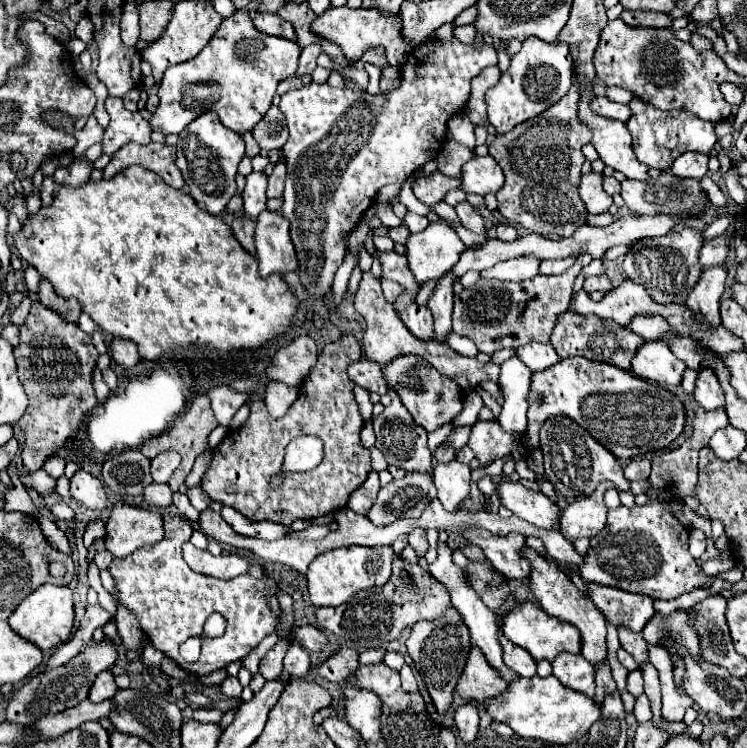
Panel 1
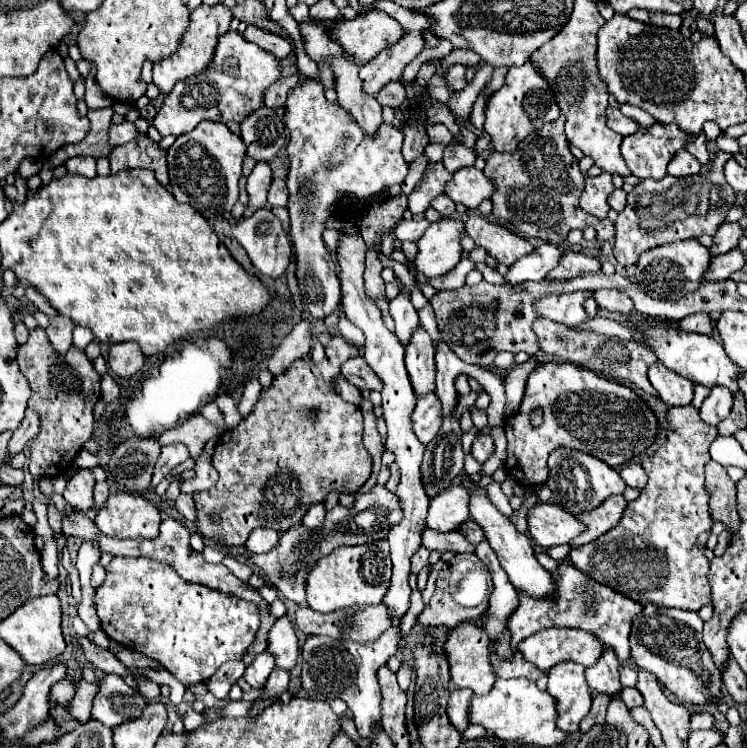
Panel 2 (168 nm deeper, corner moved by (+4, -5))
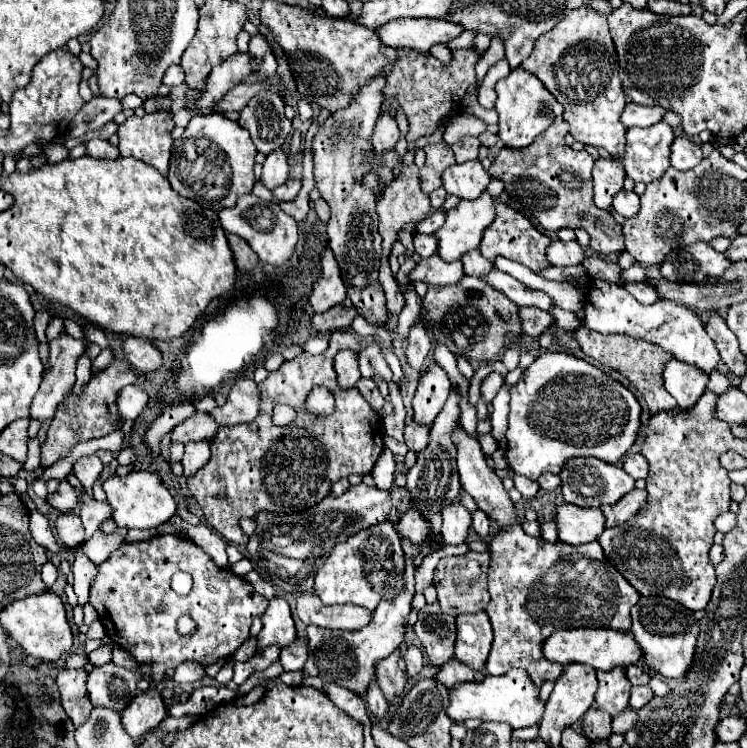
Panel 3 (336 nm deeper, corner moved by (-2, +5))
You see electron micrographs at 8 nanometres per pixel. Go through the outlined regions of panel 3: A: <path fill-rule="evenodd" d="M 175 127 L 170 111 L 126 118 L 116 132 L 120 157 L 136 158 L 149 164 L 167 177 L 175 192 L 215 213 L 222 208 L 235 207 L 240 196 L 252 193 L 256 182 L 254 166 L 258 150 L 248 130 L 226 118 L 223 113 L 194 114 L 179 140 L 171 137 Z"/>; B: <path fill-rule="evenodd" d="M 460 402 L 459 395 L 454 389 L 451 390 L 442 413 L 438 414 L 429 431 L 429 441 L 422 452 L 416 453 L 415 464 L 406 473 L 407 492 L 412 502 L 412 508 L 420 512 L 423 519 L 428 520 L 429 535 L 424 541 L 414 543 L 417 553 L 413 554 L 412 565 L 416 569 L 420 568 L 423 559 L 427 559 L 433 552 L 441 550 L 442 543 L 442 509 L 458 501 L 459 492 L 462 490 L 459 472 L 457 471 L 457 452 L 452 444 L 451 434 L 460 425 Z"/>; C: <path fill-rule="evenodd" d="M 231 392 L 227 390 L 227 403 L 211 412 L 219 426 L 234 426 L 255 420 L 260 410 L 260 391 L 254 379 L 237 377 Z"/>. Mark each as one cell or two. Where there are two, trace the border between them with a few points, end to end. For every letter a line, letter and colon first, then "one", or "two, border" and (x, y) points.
A: two, border (174, 140), (172, 142), (166, 175)
B: one
C: one

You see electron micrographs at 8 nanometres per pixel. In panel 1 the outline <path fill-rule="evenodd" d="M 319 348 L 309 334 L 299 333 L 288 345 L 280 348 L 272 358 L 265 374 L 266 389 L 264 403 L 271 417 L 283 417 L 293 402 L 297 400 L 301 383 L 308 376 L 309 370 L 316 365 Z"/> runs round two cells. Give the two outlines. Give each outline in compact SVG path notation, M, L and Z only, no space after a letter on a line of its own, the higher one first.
M299 333L288 345L280 348L272 358L265 381L282 381L290 387L300 386L316 365L319 348L309 334Z
M268 381L263 400L271 417L283 417L293 402L297 400L299 389L300 386L290 387L282 384L282 381Z

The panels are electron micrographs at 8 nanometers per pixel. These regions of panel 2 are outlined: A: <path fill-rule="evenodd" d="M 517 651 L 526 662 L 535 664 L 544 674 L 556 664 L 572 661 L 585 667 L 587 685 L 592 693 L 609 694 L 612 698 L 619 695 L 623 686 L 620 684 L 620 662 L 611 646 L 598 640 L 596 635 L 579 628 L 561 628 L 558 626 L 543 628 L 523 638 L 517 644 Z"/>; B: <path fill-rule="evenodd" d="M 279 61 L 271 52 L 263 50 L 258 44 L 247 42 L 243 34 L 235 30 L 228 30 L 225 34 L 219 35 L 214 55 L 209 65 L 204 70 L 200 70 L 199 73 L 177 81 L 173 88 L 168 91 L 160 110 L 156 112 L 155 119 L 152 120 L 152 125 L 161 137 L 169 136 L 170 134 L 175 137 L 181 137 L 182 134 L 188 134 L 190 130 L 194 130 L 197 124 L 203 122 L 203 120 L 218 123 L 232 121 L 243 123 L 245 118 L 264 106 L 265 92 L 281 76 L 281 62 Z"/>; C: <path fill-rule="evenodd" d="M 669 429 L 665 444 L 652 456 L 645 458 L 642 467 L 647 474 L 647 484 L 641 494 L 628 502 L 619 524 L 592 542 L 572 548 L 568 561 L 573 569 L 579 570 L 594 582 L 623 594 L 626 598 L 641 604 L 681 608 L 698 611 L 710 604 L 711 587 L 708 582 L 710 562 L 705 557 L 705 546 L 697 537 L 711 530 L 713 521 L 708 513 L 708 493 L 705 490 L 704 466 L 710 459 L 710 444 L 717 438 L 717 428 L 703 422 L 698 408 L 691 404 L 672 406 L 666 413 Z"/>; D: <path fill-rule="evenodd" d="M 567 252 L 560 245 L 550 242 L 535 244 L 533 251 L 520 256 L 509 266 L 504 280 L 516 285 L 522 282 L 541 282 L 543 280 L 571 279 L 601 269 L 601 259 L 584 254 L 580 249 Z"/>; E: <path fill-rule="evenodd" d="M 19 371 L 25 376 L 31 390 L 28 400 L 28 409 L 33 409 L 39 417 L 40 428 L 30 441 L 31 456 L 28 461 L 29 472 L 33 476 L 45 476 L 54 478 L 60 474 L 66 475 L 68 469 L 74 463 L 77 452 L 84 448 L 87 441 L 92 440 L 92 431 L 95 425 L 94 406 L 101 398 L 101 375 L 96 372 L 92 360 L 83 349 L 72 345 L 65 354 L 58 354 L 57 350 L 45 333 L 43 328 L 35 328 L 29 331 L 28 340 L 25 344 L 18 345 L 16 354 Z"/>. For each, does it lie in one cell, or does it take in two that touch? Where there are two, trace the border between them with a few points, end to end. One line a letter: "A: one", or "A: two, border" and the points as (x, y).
A: two, border (600, 641), (601, 651), (596, 660), (586, 669)
B: one
C: one
D: two, border (563, 250), (556, 265), (546, 274), (546, 279)
E: one

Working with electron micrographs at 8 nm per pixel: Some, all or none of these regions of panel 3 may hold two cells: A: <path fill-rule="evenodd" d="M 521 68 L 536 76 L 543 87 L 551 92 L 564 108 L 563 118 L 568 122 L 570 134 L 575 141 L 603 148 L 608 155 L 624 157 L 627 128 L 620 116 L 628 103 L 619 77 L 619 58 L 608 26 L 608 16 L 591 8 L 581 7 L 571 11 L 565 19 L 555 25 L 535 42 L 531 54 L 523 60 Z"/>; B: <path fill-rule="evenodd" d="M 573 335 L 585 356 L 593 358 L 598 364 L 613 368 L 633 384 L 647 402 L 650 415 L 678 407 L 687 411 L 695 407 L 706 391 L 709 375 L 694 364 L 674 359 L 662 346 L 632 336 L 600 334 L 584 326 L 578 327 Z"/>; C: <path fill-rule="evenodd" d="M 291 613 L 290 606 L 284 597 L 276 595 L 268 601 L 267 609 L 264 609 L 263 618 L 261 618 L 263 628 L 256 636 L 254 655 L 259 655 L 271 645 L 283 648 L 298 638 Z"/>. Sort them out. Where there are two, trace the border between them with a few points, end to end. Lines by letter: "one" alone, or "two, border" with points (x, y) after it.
A: one
B: two, border (673, 359), (665, 365), (662, 372), (662, 380), (664, 389), (678, 406)
C: one

